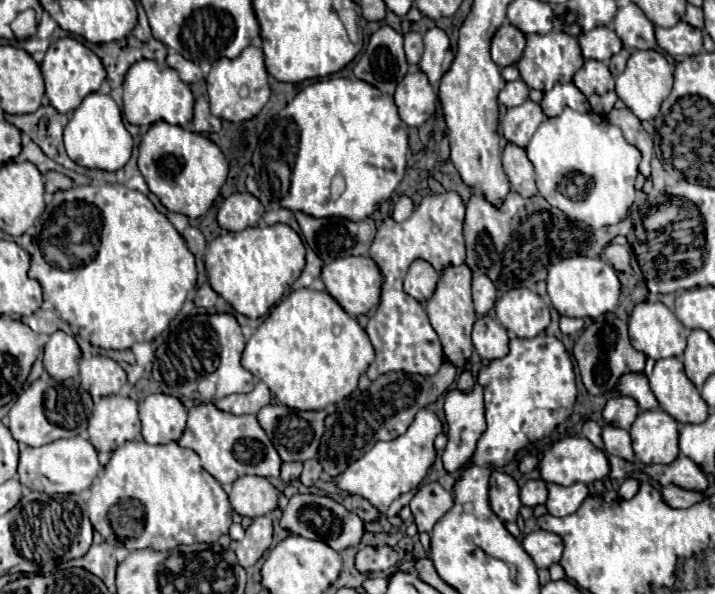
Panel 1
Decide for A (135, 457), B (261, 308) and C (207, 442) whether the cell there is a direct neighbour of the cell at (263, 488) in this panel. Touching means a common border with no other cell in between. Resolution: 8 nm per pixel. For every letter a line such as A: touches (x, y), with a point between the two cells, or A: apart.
A: touches (229, 501)
B: apart
C: touches (251, 474)

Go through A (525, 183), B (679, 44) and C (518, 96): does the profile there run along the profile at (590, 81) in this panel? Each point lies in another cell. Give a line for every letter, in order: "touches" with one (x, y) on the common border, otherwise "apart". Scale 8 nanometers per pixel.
A: apart
B: apart
C: apart

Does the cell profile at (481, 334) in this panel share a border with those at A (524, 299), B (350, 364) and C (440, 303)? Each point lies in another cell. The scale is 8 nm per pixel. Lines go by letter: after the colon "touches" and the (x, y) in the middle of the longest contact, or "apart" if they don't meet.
A: touches (501, 324)
B: apart
C: touches (471, 334)

